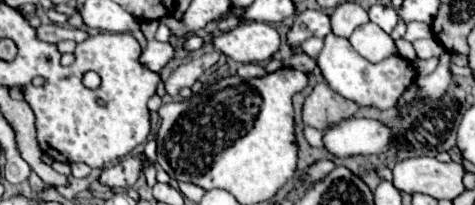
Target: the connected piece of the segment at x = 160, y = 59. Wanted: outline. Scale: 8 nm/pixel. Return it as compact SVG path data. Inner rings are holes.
M142 23L142 31L148 37L148 47L142 53L142 61L144 65L148 65L150 69L156 69L156 73L162 71L162 67L170 61L170 57L174 57L176 53L176 45L170 43L160 43L154 39L154 23Z

